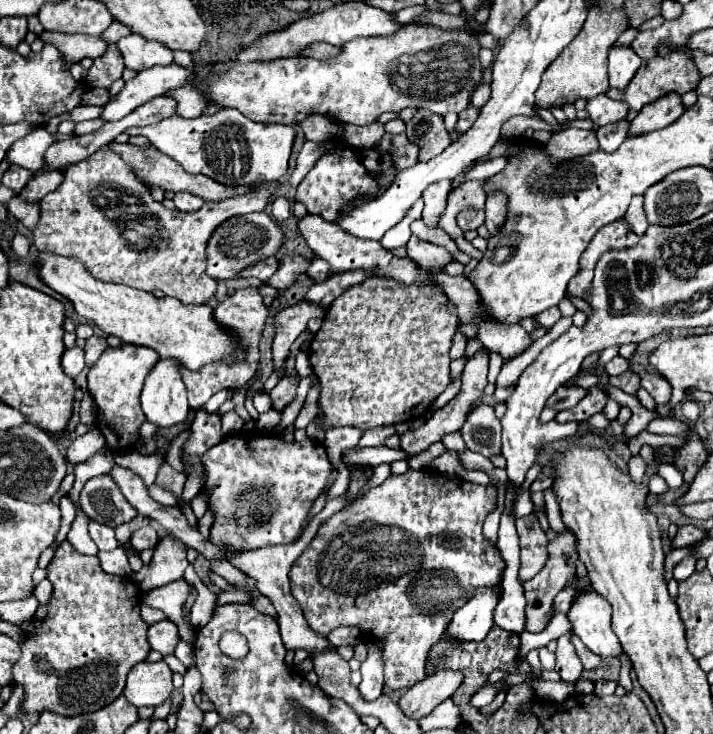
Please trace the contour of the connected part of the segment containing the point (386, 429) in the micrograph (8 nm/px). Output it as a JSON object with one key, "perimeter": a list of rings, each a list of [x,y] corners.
{"perimeter":[[[394,425],[379,426],[364,431],[363,436],[360,438],[357,447],[374,447],[383,446],[384,441],[396,433]]]}

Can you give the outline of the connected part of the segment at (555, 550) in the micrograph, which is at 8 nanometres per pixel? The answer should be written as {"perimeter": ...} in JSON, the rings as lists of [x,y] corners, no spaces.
{"perimeter":[[[563,532],[559,534],[557,540],[549,542],[549,560],[545,564],[545,568],[533,576],[531,580],[527,580],[523,584],[525,588],[525,598],[527,598],[527,608],[525,608],[525,616],[529,618],[547,618],[547,620],[531,620],[525,622],[525,630],[527,632],[543,632],[551,620],[551,606],[553,606],[553,598],[575,580],[575,562],[577,562],[577,550],[575,550],[575,536],[571,532]]]}

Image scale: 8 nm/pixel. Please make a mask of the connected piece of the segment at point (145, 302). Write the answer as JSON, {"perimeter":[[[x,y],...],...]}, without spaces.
{"perimeter":[[[41,252],[35,260],[35,268],[39,278],[57,294],[65,296],[79,316],[91,320],[105,334],[117,336],[127,344],[153,348],[159,358],[173,358],[189,370],[199,370],[205,364],[219,360],[235,362],[243,358],[239,342],[211,318],[211,308],[207,304],[185,306],[175,298],[155,298],[149,292],[129,286],[105,284],[93,278],[83,262],[79,264],[79,260],[59,254]]]}

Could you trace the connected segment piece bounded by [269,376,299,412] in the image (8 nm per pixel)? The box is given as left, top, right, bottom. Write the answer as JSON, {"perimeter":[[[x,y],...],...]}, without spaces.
{"perimeter":[[[283,376],[281,382],[271,390],[271,402],[273,402],[273,410],[283,412],[285,406],[295,398],[295,390],[297,390],[297,380],[299,378],[287,378]]]}

